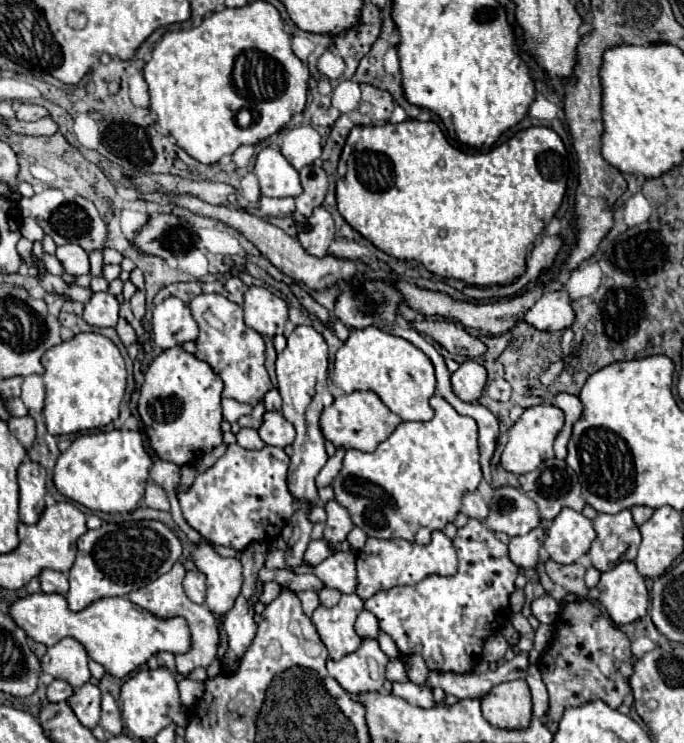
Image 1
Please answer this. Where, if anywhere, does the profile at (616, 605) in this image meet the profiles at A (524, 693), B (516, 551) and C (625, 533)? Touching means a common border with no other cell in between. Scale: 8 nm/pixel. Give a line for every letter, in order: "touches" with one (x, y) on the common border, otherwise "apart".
A: apart
B: apart
C: touches (616, 564)

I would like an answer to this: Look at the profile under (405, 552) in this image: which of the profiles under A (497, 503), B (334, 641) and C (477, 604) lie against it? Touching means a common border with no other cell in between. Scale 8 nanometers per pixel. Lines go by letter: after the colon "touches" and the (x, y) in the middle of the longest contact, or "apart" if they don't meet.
A: apart
B: touches (360, 596)
C: touches (425, 577)

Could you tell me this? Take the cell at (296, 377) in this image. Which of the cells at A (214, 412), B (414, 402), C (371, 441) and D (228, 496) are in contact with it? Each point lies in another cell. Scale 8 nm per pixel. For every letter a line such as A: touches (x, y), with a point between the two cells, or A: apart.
A: apart
B: touches (328, 380)
C: touches (320, 416)
D: touches (290, 490)

